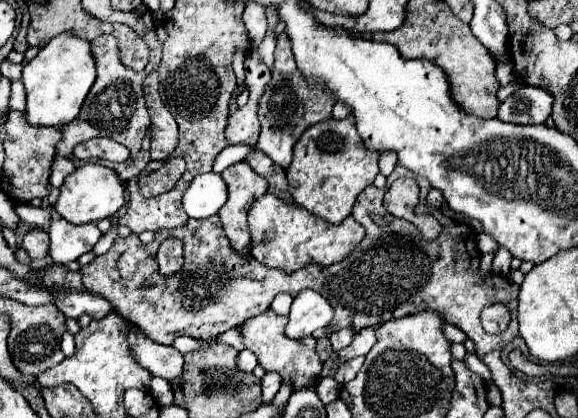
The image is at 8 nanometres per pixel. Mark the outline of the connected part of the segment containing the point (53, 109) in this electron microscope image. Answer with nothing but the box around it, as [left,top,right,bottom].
[23,33,97,127]

